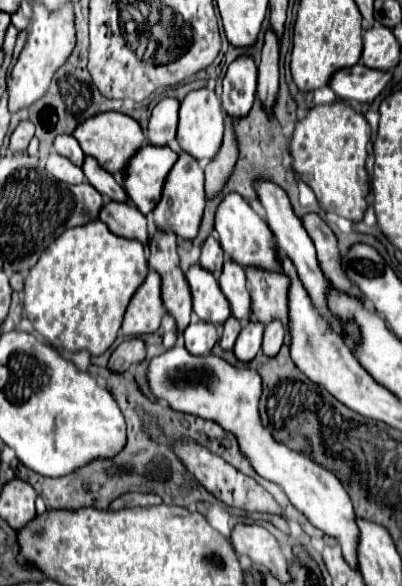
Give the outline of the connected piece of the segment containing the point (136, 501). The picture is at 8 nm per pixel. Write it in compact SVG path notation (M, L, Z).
M126 493L122 497L118 497L110 509L112 511L118 511L118 509L124 509L124 507L150 507L150 505L160 505L162 499L156 497L156 495L142 495L142 493Z

